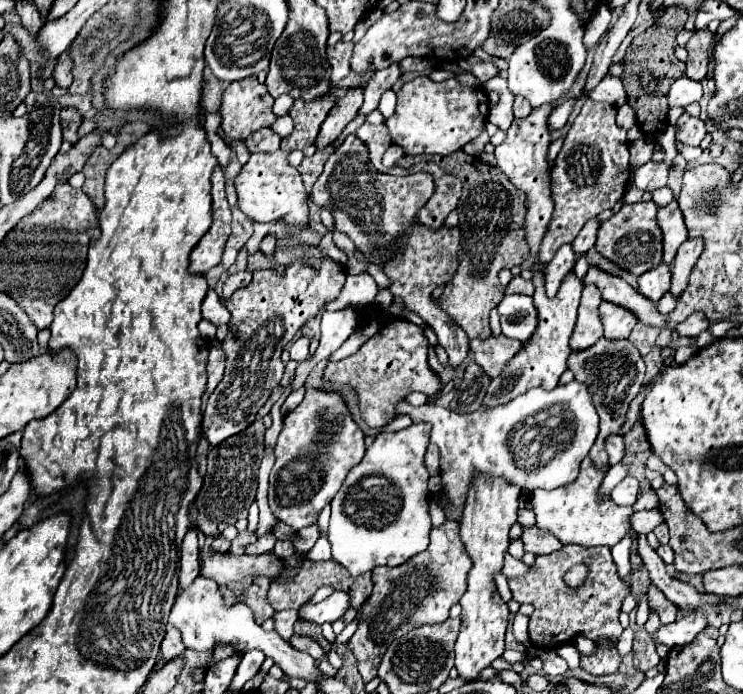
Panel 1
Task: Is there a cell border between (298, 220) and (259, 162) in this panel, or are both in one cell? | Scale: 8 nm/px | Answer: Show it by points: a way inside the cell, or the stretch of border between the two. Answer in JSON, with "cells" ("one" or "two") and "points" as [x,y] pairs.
{"cells":"one","points":[[296,212],[275,198],[273,184]]}

